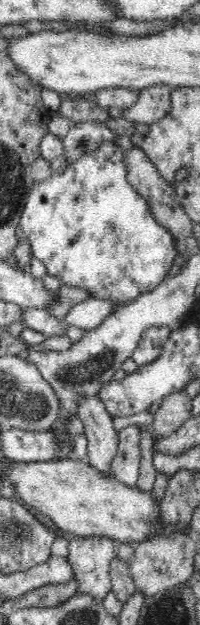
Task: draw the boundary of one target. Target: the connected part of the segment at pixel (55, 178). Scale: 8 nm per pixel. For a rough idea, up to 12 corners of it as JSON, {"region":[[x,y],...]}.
{"region":[[121,140],[34,182],[19,222],[46,273],[112,299],[178,255]]}

